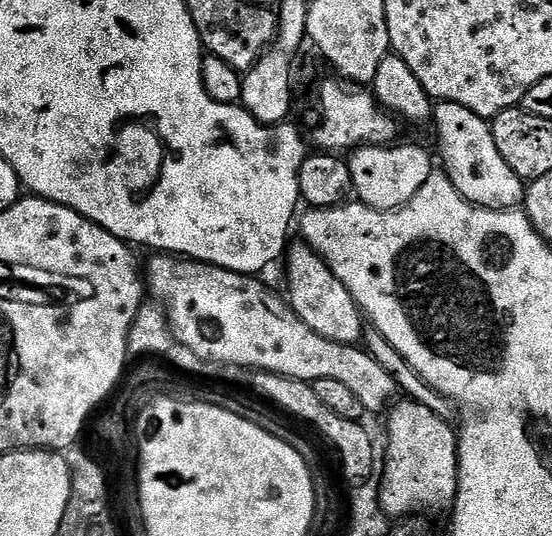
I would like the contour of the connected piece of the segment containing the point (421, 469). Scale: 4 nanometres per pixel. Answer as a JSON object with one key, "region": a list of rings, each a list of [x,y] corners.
{"region":[[[403,398],[402,403],[395,402],[389,408],[388,414],[384,419],[384,430],[386,434],[386,456],[384,466],[381,468],[382,475],[380,474],[379,501],[381,503],[381,510],[387,516],[391,515],[406,515],[402,517],[410,517],[418,513],[421,507],[442,507],[445,505],[453,504],[454,499],[458,495],[458,435],[449,426],[451,425],[447,420],[441,419],[436,413],[432,413],[432,409],[428,409],[424,405],[414,402],[412,399]]]}

